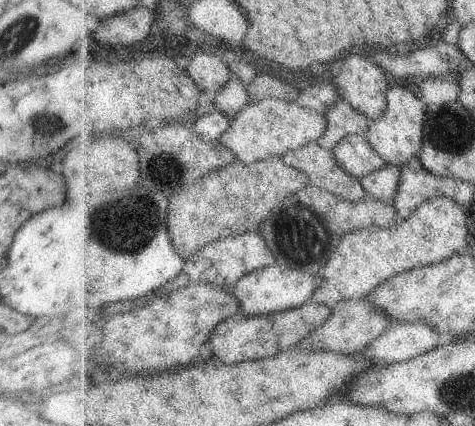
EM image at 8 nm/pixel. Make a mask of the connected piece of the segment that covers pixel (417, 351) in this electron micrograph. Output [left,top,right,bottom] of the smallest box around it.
[363,322,441,366]

